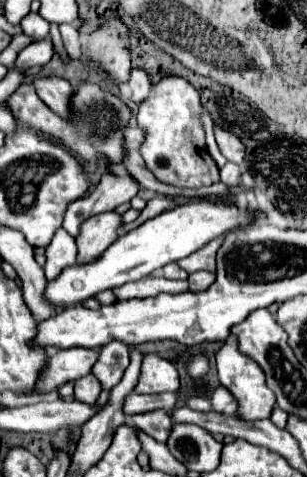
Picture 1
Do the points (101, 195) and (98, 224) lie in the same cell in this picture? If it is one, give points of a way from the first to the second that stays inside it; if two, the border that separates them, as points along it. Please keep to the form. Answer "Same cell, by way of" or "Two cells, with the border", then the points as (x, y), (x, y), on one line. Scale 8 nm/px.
Two cells, with the border (75, 238), (77, 236), (77, 233), (79, 232), (80, 222), (83, 222), (88, 216), (98, 215), (99, 213), (104, 213), (105, 211), (114, 211)

